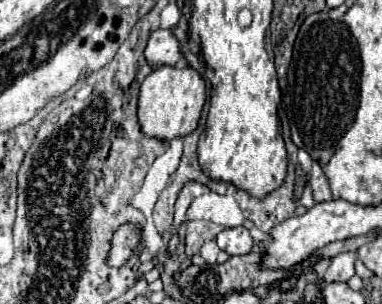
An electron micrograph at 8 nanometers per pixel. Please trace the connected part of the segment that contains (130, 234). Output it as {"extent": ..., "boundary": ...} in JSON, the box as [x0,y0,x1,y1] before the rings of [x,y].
{"extent":[108,225,138,267],"boundary":[[[122,225],[122,227],[114,233],[108,263],[110,263],[112,267],[122,267],[122,265],[128,261],[128,257],[132,255],[132,249],[136,247],[136,243],[138,243],[138,235],[136,235],[134,227],[132,227],[132,225]]]}

